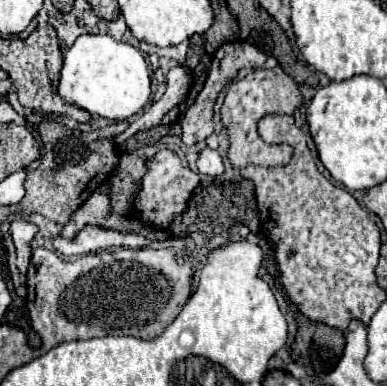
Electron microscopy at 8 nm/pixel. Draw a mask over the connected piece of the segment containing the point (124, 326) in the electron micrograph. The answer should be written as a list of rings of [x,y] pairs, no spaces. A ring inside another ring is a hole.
[[[36,248],[28,268],[26,304],[32,328],[42,338],[40,354],[62,342],[94,336],[136,336],[154,340],[172,324],[190,298],[190,278],[190,260],[166,248],[94,252],[74,262],[62,260],[54,250]]]

